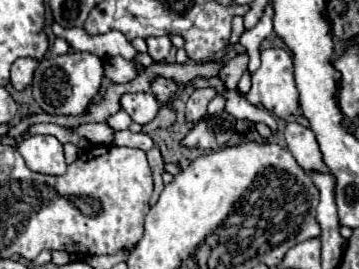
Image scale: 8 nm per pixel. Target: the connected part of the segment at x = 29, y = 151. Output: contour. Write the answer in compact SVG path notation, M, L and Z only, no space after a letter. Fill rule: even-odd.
M41 134L29 136L17 146L17 150L33 172L59 176L65 174L67 170L63 158L63 144L55 136L41 136Z

